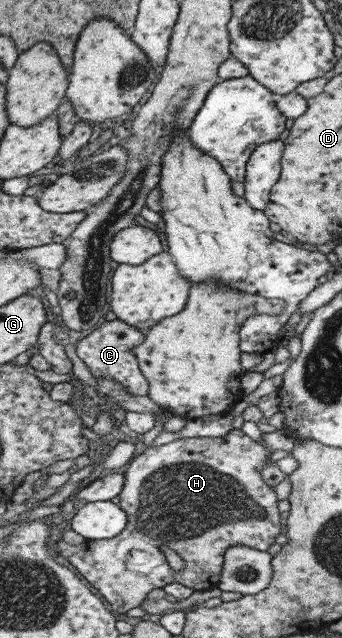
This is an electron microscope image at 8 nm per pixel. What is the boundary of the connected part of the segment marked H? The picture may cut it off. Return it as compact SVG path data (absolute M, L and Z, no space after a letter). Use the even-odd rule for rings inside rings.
M240 429L220 438L184 438L147 448L125 466L122 474L124 480L118 494L118 506L126 513L126 526L109 539L85 540L80 545L56 541L54 550L58 556L68 560L68 564L72 564L119 614L139 606L153 588L162 588L171 582L179 582L193 591L216 588L223 554L229 546L241 544L265 551L274 544L274 538L281 531L277 509L279 501L273 488L262 480L261 472L268 464L268 452ZM163 547L174 551L184 561L184 566L178 571L168 567Z

